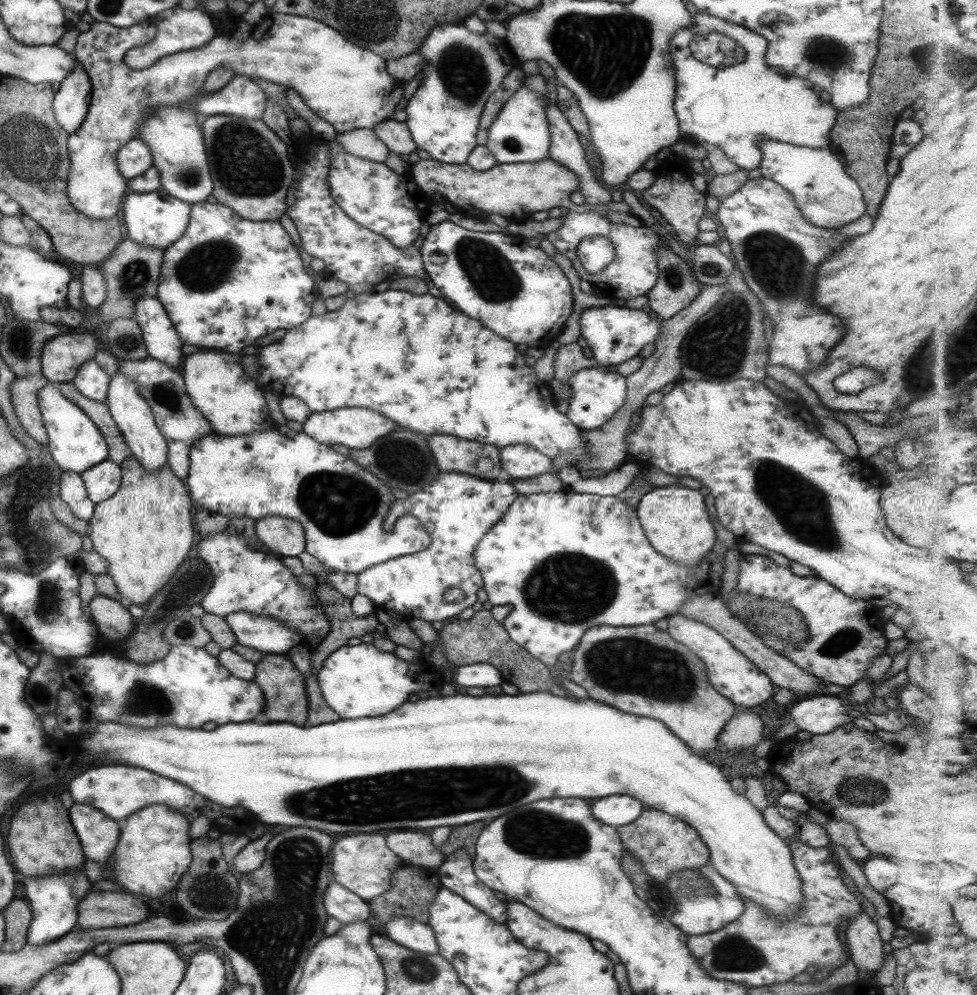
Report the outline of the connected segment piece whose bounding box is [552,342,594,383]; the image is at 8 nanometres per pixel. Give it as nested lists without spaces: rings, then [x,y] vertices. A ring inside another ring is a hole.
[[[571,342],[571,344],[560,346],[555,353],[552,365],[554,371],[553,378],[561,383],[566,383],[573,373],[585,368],[591,368],[592,366],[594,366],[594,363],[583,356],[579,344]]]

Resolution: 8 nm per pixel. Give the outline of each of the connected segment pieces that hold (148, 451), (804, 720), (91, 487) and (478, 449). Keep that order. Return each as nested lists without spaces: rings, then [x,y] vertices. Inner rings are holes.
[[[117,370],[109,377],[106,400],[103,404],[121,432],[121,436],[130,450],[130,456],[137,460],[136,462],[145,470],[145,473],[157,473],[163,464],[167,463],[167,445],[155,426],[151,409],[136,390],[135,382],[131,382],[127,376]]]
[[[830,694],[795,702],[787,719],[793,720],[798,731],[809,734],[827,734],[842,724],[858,721],[847,714],[843,702]]]
[[[105,459],[80,475],[91,502],[97,503],[111,498],[120,485],[120,466],[110,461]]]
[[[441,434],[429,436],[427,444],[441,472],[461,472],[485,480],[502,478],[499,449],[496,446]],[[481,458],[489,458],[489,472],[481,472],[477,468]]]

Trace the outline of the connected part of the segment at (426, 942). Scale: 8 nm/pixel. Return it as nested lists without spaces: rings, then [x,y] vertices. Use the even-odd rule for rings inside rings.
[[[389,918],[384,929],[387,938],[399,947],[415,953],[438,954],[434,932],[425,923],[411,918]]]

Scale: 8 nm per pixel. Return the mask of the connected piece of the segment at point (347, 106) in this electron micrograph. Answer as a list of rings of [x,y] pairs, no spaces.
[[[269,12],[261,23],[252,26],[251,34],[243,41],[235,40],[231,36],[217,34],[199,48],[181,50],[176,53],[162,55],[153,60],[151,66],[135,70],[124,63],[125,53],[133,47],[143,47],[155,37],[156,26],[151,18],[140,23],[117,28],[106,22],[90,24],[85,32],[77,35],[75,46],[71,52],[76,62],[79,62],[90,80],[91,94],[87,114],[78,130],[69,135],[66,140],[68,151],[69,173],[67,173],[67,187],[65,187],[69,204],[79,214],[93,220],[105,220],[115,215],[119,204],[123,202],[127,179],[121,176],[117,168],[117,151],[131,139],[137,138],[138,126],[143,123],[145,115],[153,113],[161,105],[180,105],[189,98],[196,97],[205,82],[209,71],[217,67],[229,67],[235,75],[257,77],[273,84],[280,84],[288,91],[296,92],[307,108],[331,124],[337,132],[348,132],[357,128],[373,129],[377,123],[391,118],[395,106],[403,94],[403,83],[395,81],[385,69],[385,59],[377,54],[365,50],[360,46],[347,42],[339,32],[321,24],[312,18],[291,16]]]

